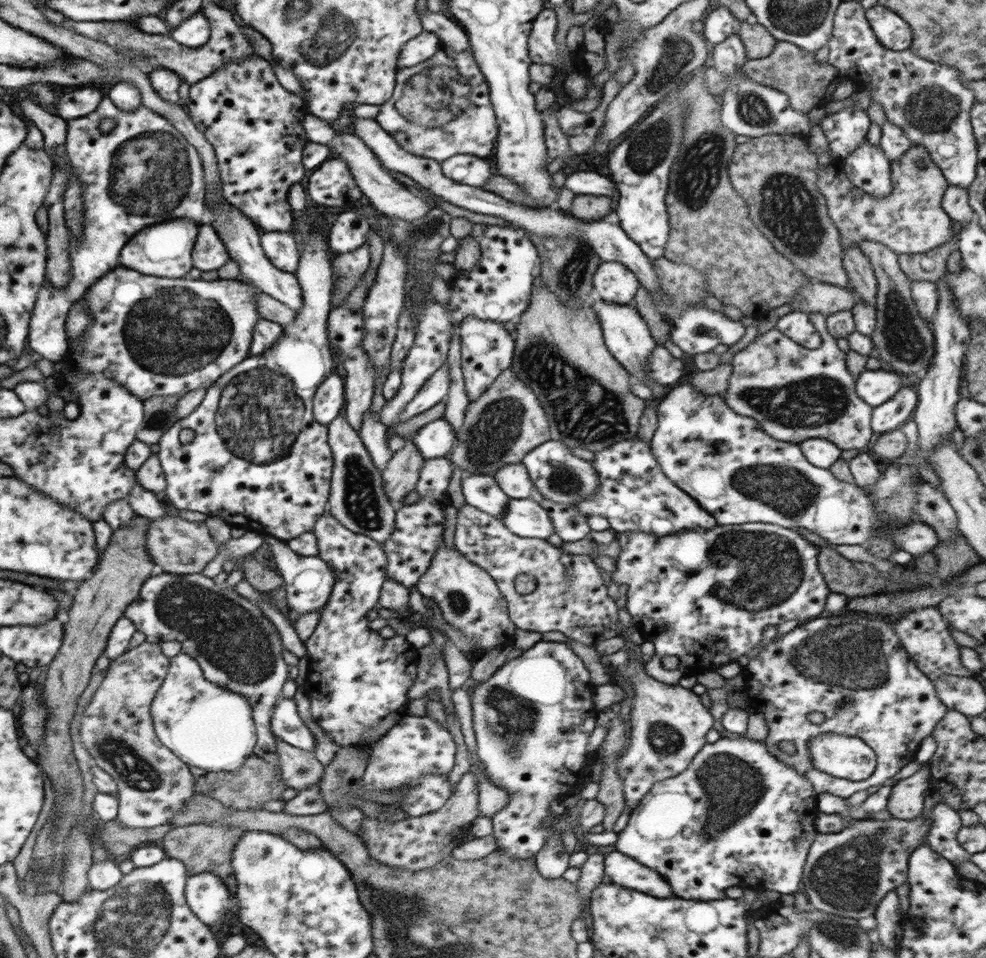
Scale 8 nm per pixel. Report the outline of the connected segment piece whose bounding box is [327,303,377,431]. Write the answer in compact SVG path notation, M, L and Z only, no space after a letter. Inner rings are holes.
M341 304L339 307L331 310L327 320L327 337L330 346L338 348L345 356L344 368L346 369L345 377L345 408L344 417L350 423L354 430L359 431L363 414L372 404L372 396L375 390L375 374L377 370L370 362L367 352L362 346L364 340L364 317L363 311L352 312L349 306Z

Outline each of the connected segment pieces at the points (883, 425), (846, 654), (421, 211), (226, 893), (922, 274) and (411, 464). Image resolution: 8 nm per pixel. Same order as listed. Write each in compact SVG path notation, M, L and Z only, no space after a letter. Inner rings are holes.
M905 383L890 400L873 407L871 429L876 434L882 435L900 428L912 416L918 401L916 392L910 389L908 383Z
M860 614L818 618L800 624L768 644L743 669L747 706L751 712L764 717L769 728L764 742L768 752L804 775L817 795L826 793L847 799L854 792L884 785L903 766L916 760L920 743L949 709L938 699L933 682L901 648L893 624L860 618ZM848 698L850 705L841 714L840 704ZM812 712L822 713L826 717L825 723L812 724L808 720L808 714ZM825 732L860 737L872 747L877 756L872 776L866 781L853 782L837 774L816 770L811 761L809 742ZM782 740L794 742L794 755L778 748Z
M308 112L303 120L303 129L310 143L325 144L330 149L332 158L346 162L352 179L356 180L358 189L368 197L370 204L384 215L396 216L398 219L410 221L423 218L432 210L425 196L416 195L411 188L400 184L396 178L392 178L390 172L384 169L382 162L363 143L363 140L354 133L342 133L332 127L331 122L322 120Z
M203 872L190 875L186 884L187 903L196 917L209 928L212 925L224 924L232 919L222 929L232 933L236 931L247 932L249 928L241 925L239 920L240 905L226 882L216 873Z
M953 223L952 240L946 245L918 254L897 254L900 268L911 281L923 280L937 283L947 273L948 255L958 249L958 240L963 228Z
M413 434L404 439L406 446L395 452L381 471L385 493L397 508L404 497L416 488L420 469L425 463L425 458L417 450L412 438Z

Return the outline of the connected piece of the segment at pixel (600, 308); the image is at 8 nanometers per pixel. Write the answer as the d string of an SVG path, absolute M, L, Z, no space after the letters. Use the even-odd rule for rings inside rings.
M602 299L596 300L596 303L591 308L594 309L600 321L605 345L612 353L612 356L632 375L633 380L638 380L638 382L642 382L652 388L652 397L655 400L664 398L668 388L664 384L658 384L649 378L651 368L647 366L649 354L658 344L638 310L632 304L626 306L624 304L608 304L608 302L604 302Z

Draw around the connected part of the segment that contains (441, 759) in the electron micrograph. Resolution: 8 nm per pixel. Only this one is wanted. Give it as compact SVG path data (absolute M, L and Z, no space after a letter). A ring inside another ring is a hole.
M405 714L401 721L392 726L379 738L369 752L364 770L364 791L386 792L400 789L424 775L448 775L454 766L456 744L449 731L426 716Z

